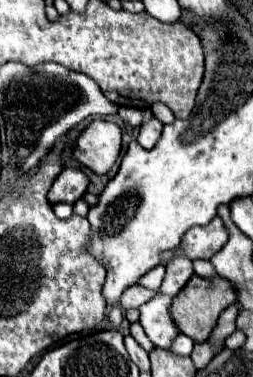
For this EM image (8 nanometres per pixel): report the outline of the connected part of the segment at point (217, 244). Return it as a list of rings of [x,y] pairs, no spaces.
[[[214,216],[208,226],[196,226],[188,230],[176,250],[162,254],[162,264],[166,266],[176,256],[188,256],[190,260],[210,260],[228,242],[228,228],[220,216]]]

